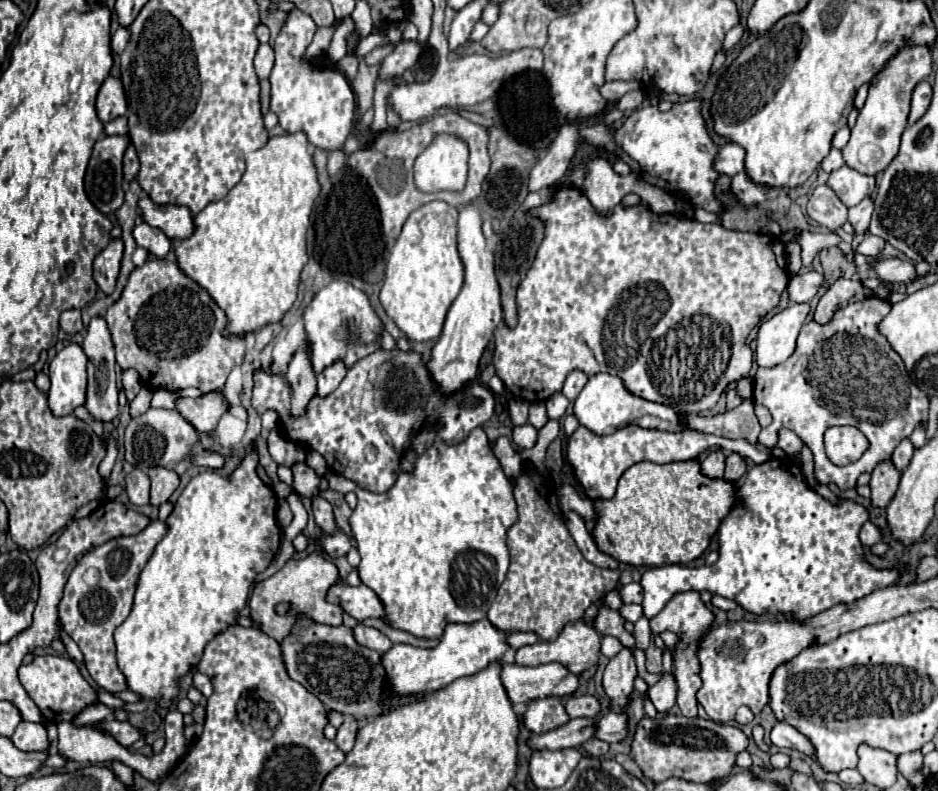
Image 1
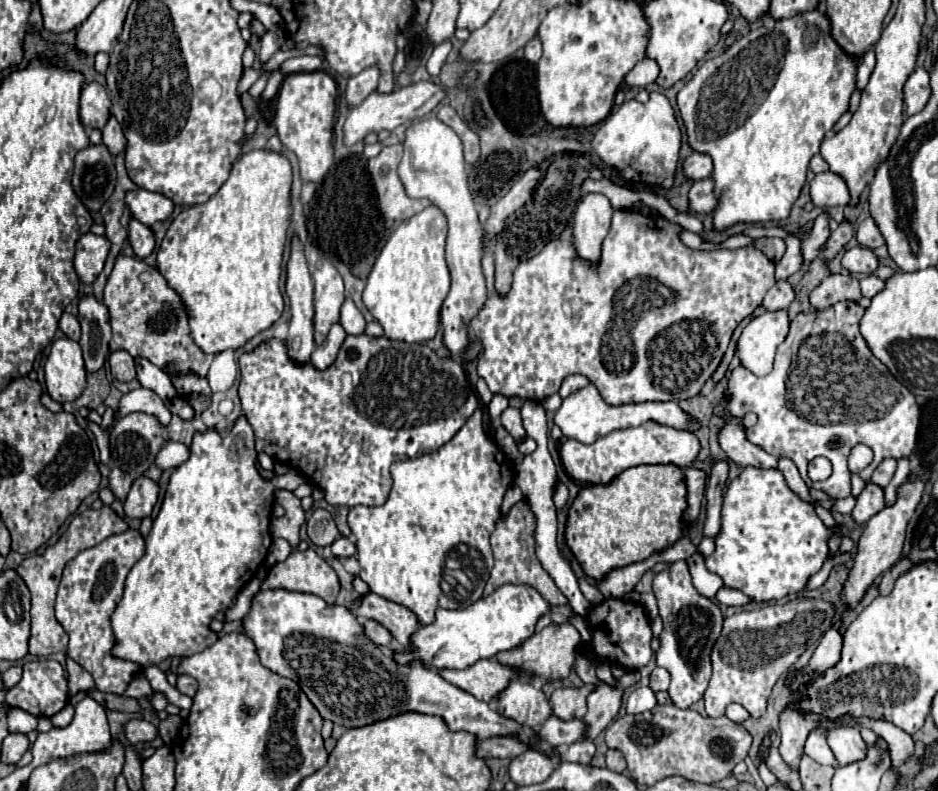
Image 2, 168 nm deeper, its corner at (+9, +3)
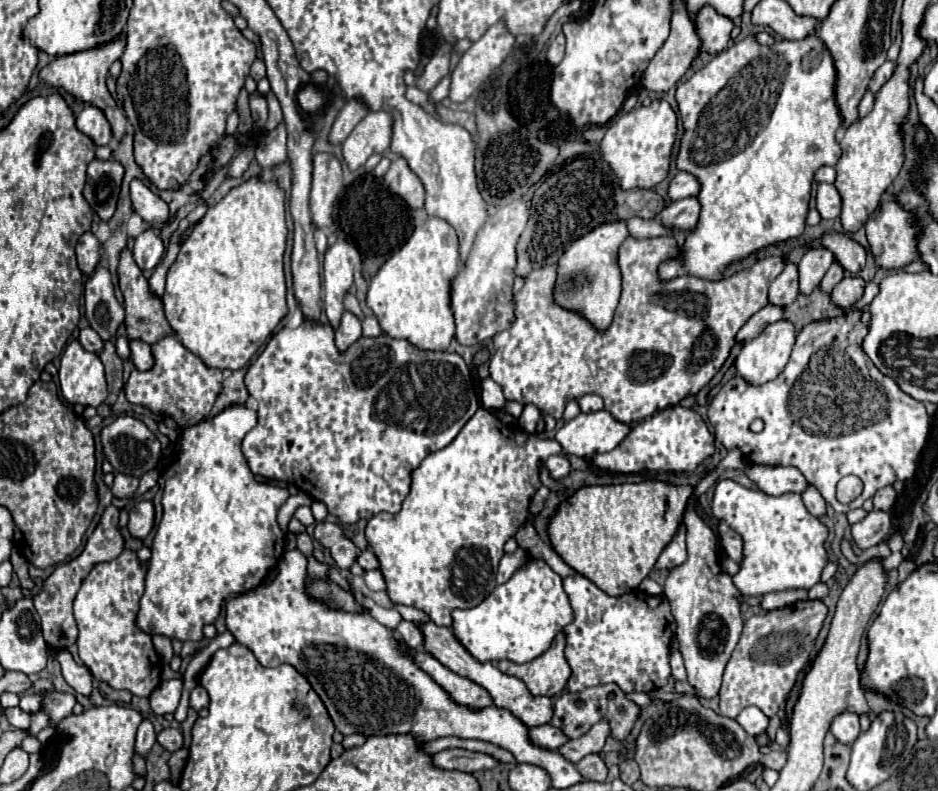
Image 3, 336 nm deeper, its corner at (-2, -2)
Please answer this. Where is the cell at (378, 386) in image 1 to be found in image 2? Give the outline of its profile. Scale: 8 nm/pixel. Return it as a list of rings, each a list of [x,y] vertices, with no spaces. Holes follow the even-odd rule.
[[[349,335],[337,355],[337,363],[327,371],[315,371],[309,363],[295,365],[279,339],[243,353],[239,365],[239,397],[243,415],[255,431],[255,449],[303,473],[313,487],[325,491],[325,499],[331,505],[383,505],[393,483],[389,475],[391,463],[437,451],[479,409],[477,393],[467,383],[459,361],[443,357],[427,345],[391,341],[387,337]],[[343,375],[351,377],[347,391],[343,391]]]

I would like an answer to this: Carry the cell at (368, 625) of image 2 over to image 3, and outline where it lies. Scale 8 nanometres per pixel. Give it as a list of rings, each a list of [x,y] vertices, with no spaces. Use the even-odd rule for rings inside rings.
[[[402,620],[400,626],[398,626],[398,634],[400,634],[400,638],[402,638],[406,644],[410,644],[412,648],[422,648],[422,646],[424,646],[424,636],[422,636],[420,628],[418,628],[414,622]]]

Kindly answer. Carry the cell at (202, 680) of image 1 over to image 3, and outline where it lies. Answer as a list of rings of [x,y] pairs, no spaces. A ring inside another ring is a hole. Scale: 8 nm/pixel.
[[[198,684],[198,686],[192,690],[192,694],[190,694],[190,708],[194,708],[194,710],[198,712],[198,710],[202,710],[202,708],[208,708],[208,704],[210,704],[208,692]]]

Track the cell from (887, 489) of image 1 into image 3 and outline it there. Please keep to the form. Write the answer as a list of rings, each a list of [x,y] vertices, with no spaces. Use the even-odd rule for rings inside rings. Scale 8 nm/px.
[[[868,512],[868,516],[850,526],[852,540],[860,550],[868,550],[876,544],[880,544],[888,532],[890,532],[890,514],[888,512]]]

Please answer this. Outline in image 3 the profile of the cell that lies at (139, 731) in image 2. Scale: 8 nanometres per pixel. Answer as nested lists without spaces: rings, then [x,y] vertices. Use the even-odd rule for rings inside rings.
[[[166,728],[162,730],[156,740],[168,750],[168,752],[176,752],[184,746],[184,736],[182,736],[182,730],[174,730],[174,728]]]

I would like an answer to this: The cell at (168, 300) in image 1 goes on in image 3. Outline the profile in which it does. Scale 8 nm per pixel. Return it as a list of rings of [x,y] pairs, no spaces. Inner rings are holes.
[[[128,248],[122,250],[120,254],[120,266],[118,266],[118,278],[120,278],[120,290],[124,294],[124,308],[126,308],[126,336],[132,340],[134,336],[142,336],[142,340],[146,340],[148,344],[158,342],[162,336],[166,334],[174,334],[170,330],[170,326],[166,324],[164,318],[164,310],[162,310],[162,302],[158,298],[154,298],[148,292],[148,280],[144,278],[142,270],[136,266],[134,256]]]

